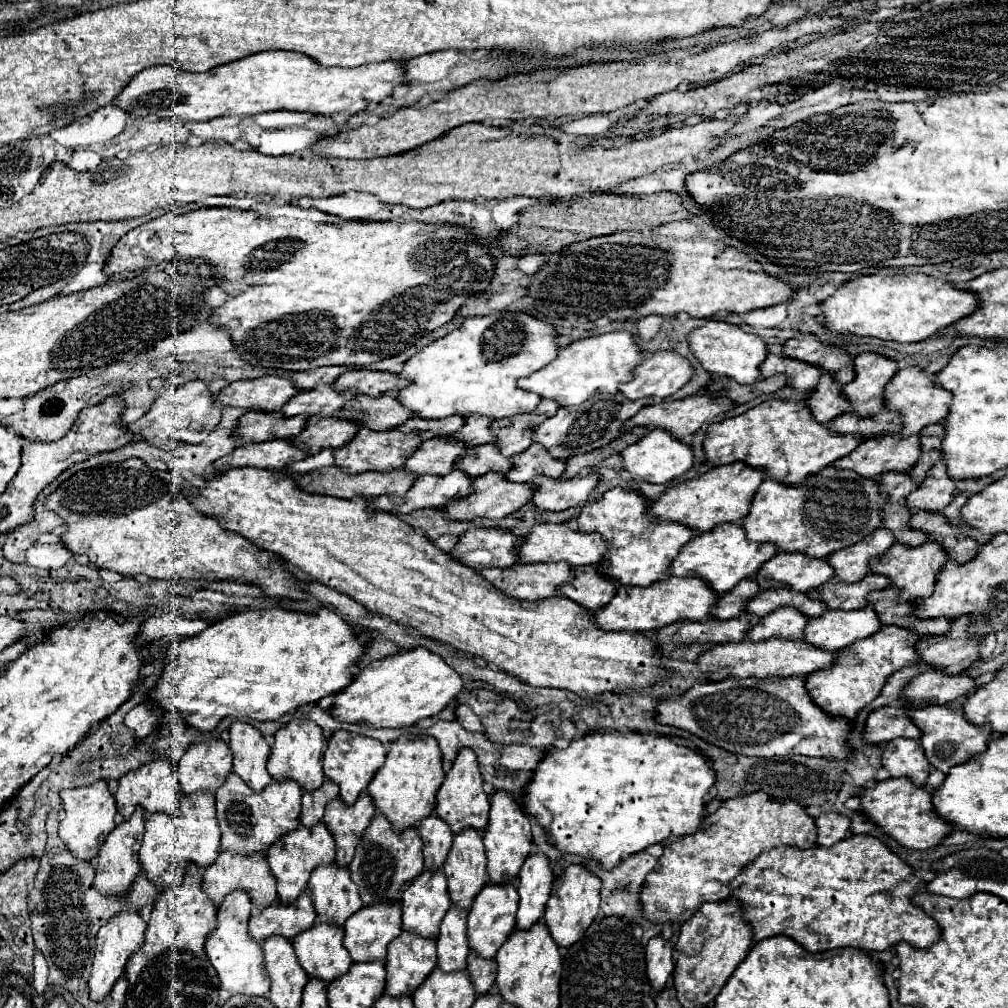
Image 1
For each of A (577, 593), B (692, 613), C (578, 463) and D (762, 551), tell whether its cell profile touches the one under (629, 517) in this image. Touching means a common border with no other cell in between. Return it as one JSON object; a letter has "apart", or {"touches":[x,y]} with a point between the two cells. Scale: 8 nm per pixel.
{"A":{"touches":[606,575]},"B":{"touches":[644,586]},"C":"apart","D":{"touches":[678,553]}}

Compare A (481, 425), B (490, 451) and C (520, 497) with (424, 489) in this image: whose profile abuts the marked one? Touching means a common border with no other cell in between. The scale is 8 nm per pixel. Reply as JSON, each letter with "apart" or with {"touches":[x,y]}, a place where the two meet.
{"A":"apart","B":{"touches":[464,472]},"C":{"touches":[460,496]}}

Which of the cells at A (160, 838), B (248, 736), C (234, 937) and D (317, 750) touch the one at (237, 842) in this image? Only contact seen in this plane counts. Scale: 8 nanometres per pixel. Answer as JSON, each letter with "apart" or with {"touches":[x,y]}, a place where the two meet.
{"A":{"touches":[217,820]},"B":{"touches":[247,784]},"C":"apart","D":{"touches":[292,780]}}

